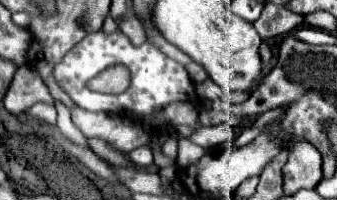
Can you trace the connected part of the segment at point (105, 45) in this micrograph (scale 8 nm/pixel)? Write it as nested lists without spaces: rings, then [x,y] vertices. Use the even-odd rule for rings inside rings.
[[[99,30],[99,32],[85,36],[71,52],[65,54],[65,58],[53,70],[55,70],[57,84],[61,84],[61,88],[67,90],[71,100],[77,106],[91,110],[91,112],[129,110],[137,120],[145,120],[151,112],[155,112],[157,108],[163,108],[171,102],[185,102],[185,100],[197,98],[193,82],[191,82],[187,70],[181,68],[179,62],[175,62],[173,58],[167,58],[151,42],[133,46],[131,40],[121,30],[115,30],[113,34],[103,34]],[[111,64],[125,64],[131,70],[131,86],[123,94],[101,94],[101,92],[89,90],[87,82]]]

